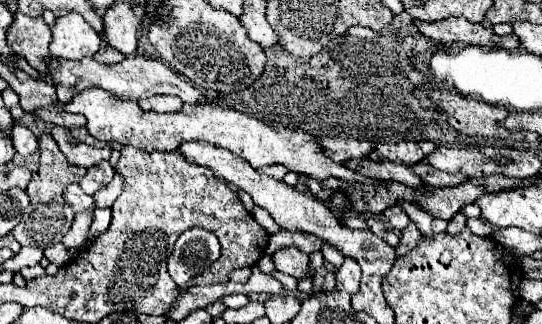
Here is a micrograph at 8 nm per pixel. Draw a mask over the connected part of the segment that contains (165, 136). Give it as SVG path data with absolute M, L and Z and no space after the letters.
M87 88L85 92L73 96L71 102L55 104L59 110L73 112L85 116L87 132L103 142L111 144L121 144L121 146L135 146L145 152L169 152L179 148L183 142L189 140L203 140L209 144L215 144L219 148L225 148L241 158L245 158L253 168L263 168L269 164L285 164L289 170L297 174L311 176L315 180L325 180L325 178L341 178L347 182L361 182L361 184L381 184L377 180L369 180L361 176L359 172L353 172L345 168L343 164L333 162L321 152L319 142L313 136L307 136L305 132L295 132L283 126L269 126L263 124L261 120L241 114L231 108L221 108L217 104L183 104L181 110L177 112L145 112L139 108L137 102L127 100L127 98L117 98L111 92L103 88Z

